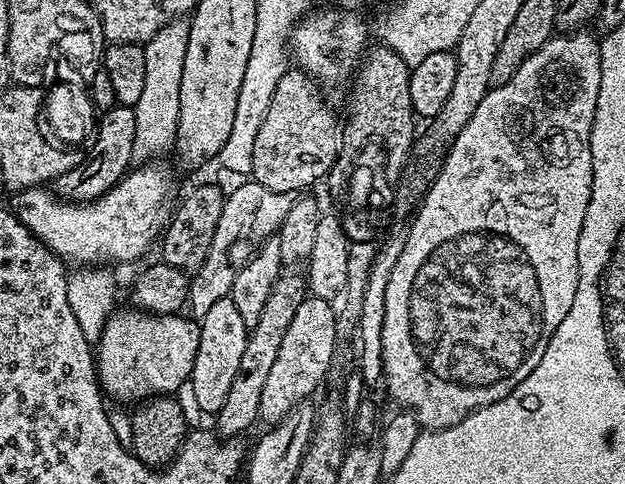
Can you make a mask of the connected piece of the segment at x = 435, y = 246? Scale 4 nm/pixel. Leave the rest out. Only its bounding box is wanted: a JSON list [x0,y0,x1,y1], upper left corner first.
[381,28,601,431]

